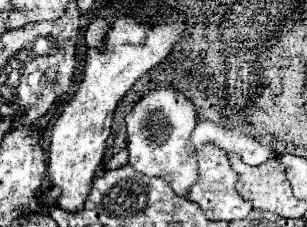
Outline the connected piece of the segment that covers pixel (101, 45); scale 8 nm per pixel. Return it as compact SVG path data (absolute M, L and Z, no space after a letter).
M97 18L93 20L89 26L87 26L87 32L85 32L85 40L87 40L87 46L89 48L97 48L97 50L105 50L105 36L109 34L109 24L103 20L103 18Z

